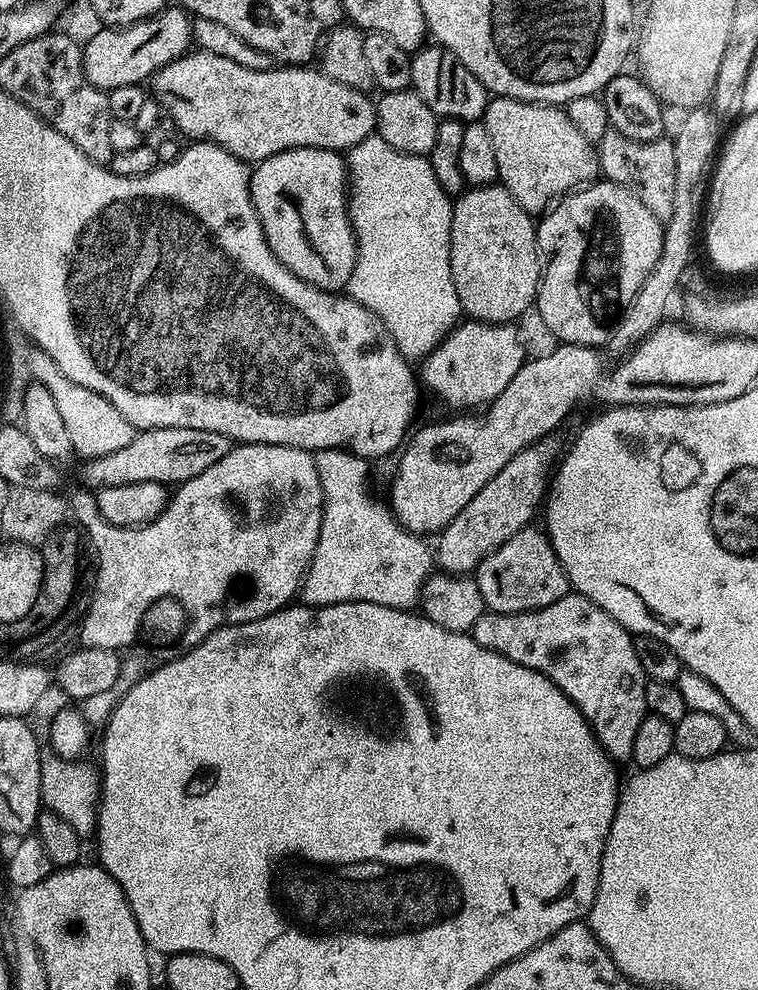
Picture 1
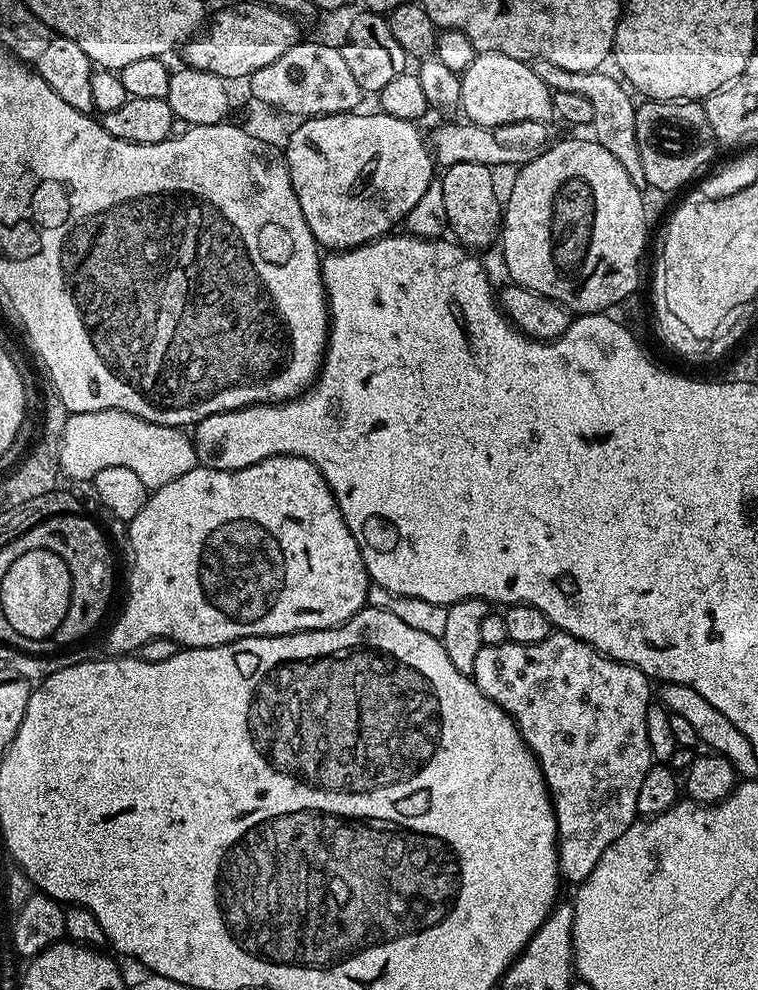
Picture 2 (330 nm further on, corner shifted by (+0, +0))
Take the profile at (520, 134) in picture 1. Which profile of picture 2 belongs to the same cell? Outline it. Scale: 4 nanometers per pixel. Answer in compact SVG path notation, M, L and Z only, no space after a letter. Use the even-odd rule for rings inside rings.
M482 52L470 62L460 77L460 108L467 119L478 126L501 128L514 122L553 119L552 93L531 70L529 61L510 58L497 52Z

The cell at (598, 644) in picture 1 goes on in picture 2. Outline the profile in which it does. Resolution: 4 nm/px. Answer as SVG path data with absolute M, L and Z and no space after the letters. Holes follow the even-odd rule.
M553 631L552 635L542 638L542 642L533 644L486 644L482 650L478 650L478 659L474 661L474 670L471 677L475 680L478 690L486 698L490 698L504 711L512 721L520 728L522 738L528 744L528 748L536 756L538 766L544 775L544 781L548 792L552 796L552 809L556 815L556 834L560 850L560 874L565 881L572 886L578 886L586 878L590 878L590 870L598 866L598 858L606 854L606 850L638 819L636 807L638 806L638 790L642 786L646 774L652 769L654 763L650 750L650 738L646 738L646 714L648 705L653 703L654 688L650 683L650 677L642 670L638 670L633 664L624 664L620 660L612 660L609 656L601 656L596 648L591 648L586 642L574 638L569 632Z

